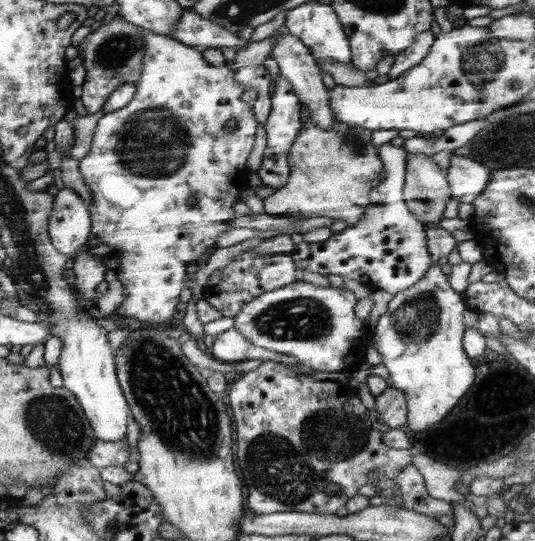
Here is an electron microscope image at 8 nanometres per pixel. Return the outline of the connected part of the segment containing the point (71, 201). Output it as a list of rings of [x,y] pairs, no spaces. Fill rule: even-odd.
[[[63,184],[56,185],[54,196],[55,206],[49,223],[51,240],[60,252],[73,258],[80,246],[87,245],[93,232],[90,204]]]

